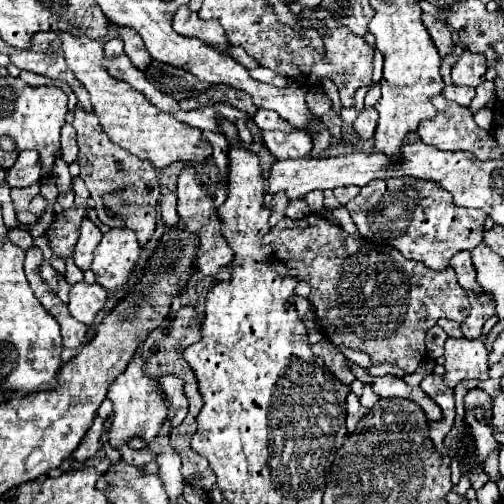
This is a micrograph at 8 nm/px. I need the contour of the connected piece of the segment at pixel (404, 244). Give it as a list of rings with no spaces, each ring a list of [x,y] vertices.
[[[386,178],[386,180],[372,180],[368,182],[360,194],[346,204],[346,210],[350,212],[354,224],[358,226],[358,232],[372,240],[374,244],[386,244],[402,252],[404,258],[416,260],[426,264],[428,268],[440,272],[448,268],[450,258],[460,250],[474,250],[482,242],[484,232],[484,210],[472,210],[472,208],[458,208],[452,202],[452,194],[444,192],[442,188],[436,188],[436,184],[428,184],[426,180],[412,180],[412,178]]]

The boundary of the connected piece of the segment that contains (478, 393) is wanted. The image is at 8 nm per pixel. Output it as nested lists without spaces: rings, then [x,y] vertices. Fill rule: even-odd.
[[[474,388],[474,390],[470,390],[470,392],[466,394],[464,404],[466,404],[466,410],[474,410],[474,408],[486,410],[486,408],[490,408],[490,396],[488,396],[486,392]]]

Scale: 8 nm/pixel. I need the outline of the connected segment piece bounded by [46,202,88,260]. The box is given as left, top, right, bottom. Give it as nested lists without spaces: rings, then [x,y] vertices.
[[[72,204],[66,210],[60,210],[52,222],[52,226],[46,232],[48,244],[54,252],[54,256],[66,260],[74,256],[74,246],[80,236],[80,224],[88,218],[88,206],[86,204]]]

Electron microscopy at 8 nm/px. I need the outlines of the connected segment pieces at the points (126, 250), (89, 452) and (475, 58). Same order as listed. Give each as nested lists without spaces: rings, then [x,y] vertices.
[[[128,228],[110,230],[94,250],[92,272],[96,274],[96,282],[108,292],[126,288],[138,258],[140,246],[136,234],[128,232]]]
[[[96,418],[92,428],[86,432],[84,440],[80,442],[80,446],[74,450],[74,458],[84,462],[88,458],[92,458],[98,450],[100,450],[100,436],[102,436],[102,430],[104,430],[104,420],[102,418]]]
[[[464,50],[452,68],[452,80],[458,86],[476,88],[484,82],[484,72],[486,72],[486,56]]]

